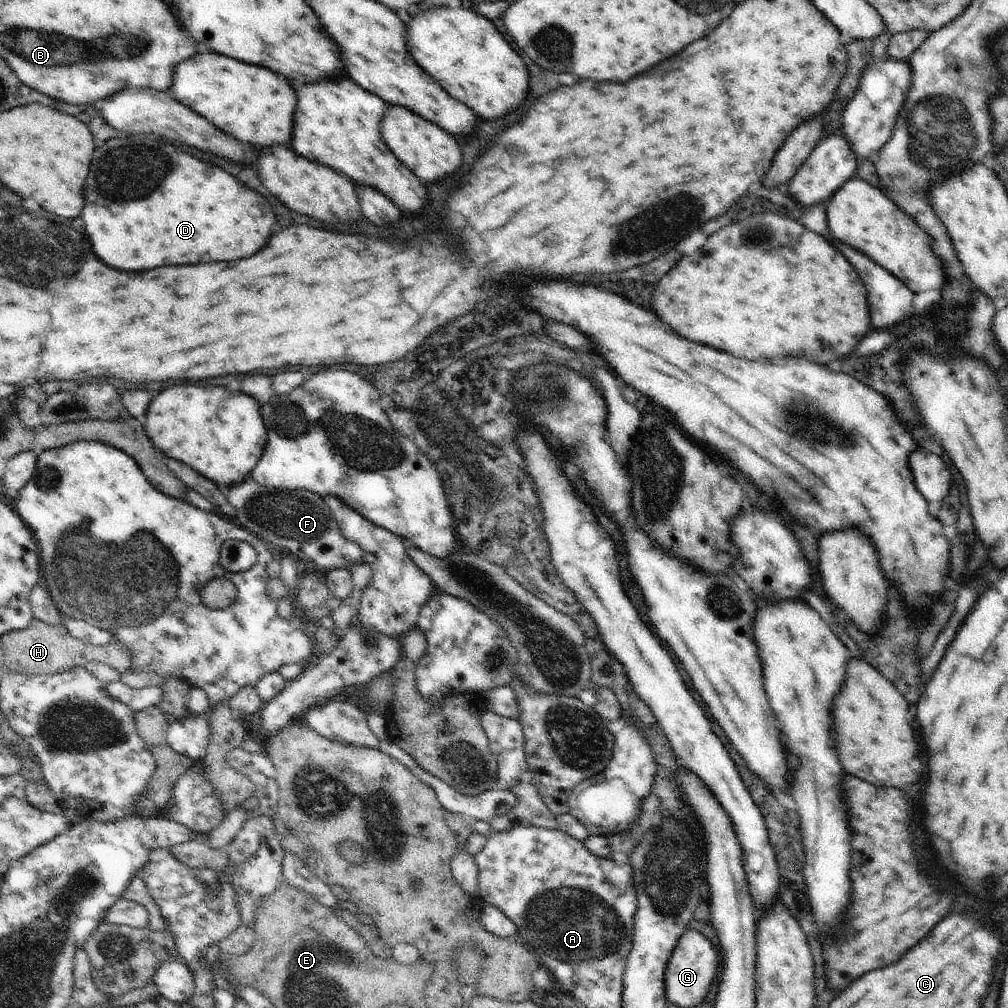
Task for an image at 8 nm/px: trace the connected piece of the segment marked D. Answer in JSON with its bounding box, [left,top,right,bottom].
[80,135,276,272]

